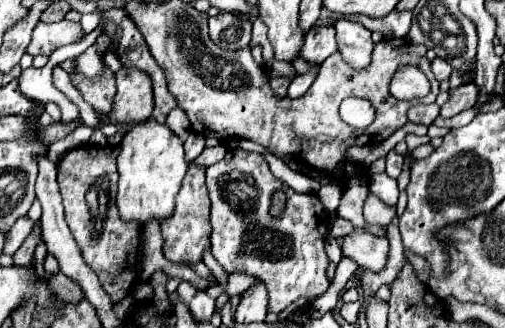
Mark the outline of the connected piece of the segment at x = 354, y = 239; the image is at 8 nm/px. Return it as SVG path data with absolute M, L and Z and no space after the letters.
M356 230L344 238L342 254L356 260L358 266L370 272L380 272L388 262L388 238L378 238L366 230Z

